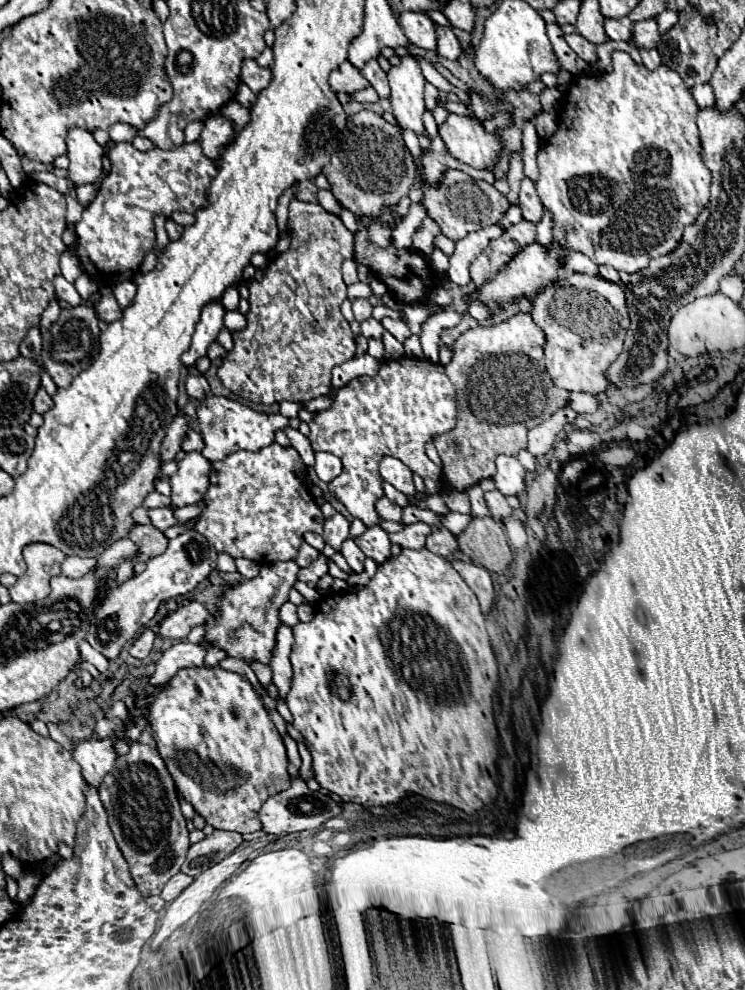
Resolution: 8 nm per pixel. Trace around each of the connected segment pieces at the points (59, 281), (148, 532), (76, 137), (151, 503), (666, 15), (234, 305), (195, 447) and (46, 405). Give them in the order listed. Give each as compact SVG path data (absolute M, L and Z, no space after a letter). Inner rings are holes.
M58 275L58 277L54 279L54 289L56 289L56 297L62 299L62 301L68 301L72 307L86 303L86 299L82 299L82 297L78 295L74 283L68 283L62 275Z
M138 525L130 531L130 539L140 547L138 551L138 557L134 561L134 573L140 573L150 557L156 557L160 553L166 551L166 545L168 545L168 539L154 527L150 525Z
M72 127L68 131L66 145L68 145L68 157L70 157L68 179L72 181L70 196L76 199L78 185L94 183L100 179L104 147L96 143L92 133L82 127Z
M152 491L144 499L144 507L148 507L148 509L152 509L152 507L168 507L168 505L170 505L170 497L164 497L158 491Z
M664 11L662 15L658 15L656 17L656 23L658 23L658 31L662 31L662 33L666 33L674 23L676 23L676 19L678 19L678 13L674 13L674 11Z
M238 283L230 285L224 295L222 295L222 303L224 303L224 309L238 309L238 301L240 301L240 295L238 295Z
M188 431L186 433L186 439L182 439L182 449L188 453L188 451L200 451L204 447L204 441L200 437L198 431Z
M40 387L38 393L36 393L36 397L34 397L34 411L36 413L46 413L52 405L54 405L52 397L44 391L44 387Z

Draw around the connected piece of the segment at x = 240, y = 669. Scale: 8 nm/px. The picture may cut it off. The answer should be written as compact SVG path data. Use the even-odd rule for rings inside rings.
M226 657L226 659L222 659L222 661L220 661L220 667L222 667L222 669L228 669L228 671L234 671L234 673L240 673L242 677L246 677L246 679L256 687L256 691L258 691L260 695L266 695L266 689L262 689L262 687L260 687L260 683L258 683L256 675L252 673L252 669L250 669L244 661L234 659L234 657Z

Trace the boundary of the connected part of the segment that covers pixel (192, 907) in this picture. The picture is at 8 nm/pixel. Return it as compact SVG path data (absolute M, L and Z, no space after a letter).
M248 845L248 847L240 847L238 851L230 853L226 859L222 859L220 863L208 867L206 871L202 871L168 907L162 919L162 927L160 931L154 935L152 939L152 949L158 949L166 937L172 935L174 929L178 929L180 925L184 925L200 907L204 901L208 901L214 891L232 875L238 871L238 867L252 855L256 847Z

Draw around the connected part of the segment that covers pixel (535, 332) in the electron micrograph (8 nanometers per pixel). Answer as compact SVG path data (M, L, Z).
M518 313L512 319L498 325L470 329L456 339L452 347L452 361L444 365L444 371L456 389L458 421L452 431L434 439L434 445L442 459L442 481L446 487L456 491L466 491L478 481L492 477L494 459L498 453L518 455L518 451L526 447L528 429L540 425L556 409L566 405L568 391L552 385L546 373L542 343L544 343L542 329L532 321L528 313Z

